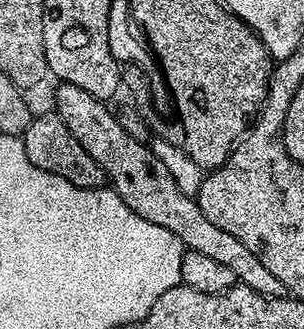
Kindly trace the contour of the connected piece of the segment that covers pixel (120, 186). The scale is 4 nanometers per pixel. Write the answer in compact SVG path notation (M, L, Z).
M58 84L57 105L55 111L67 123L67 131L79 139L79 147L103 167L108 184L139 215L139 219L147 219L147 223L155 223L155 227L167 227L171 235L175 235L186 250L199 254L200 257L215 259L223 267L231 271L231 275L240 284L251 287L264 297L284 297L287 290L267 266L259 259L259 255L252 253L244 243L239 243L235 235L223 231L223 227L215 227L207 215L198 207L194 198L183 195L179 191L179 183L171 179L171 171L159 163L157 156L153 154L152 148L141 141L136 141L123 126L117 122L117 117L108 108L106 102L100 101L95 95L87 95L83 87L74 85Z

